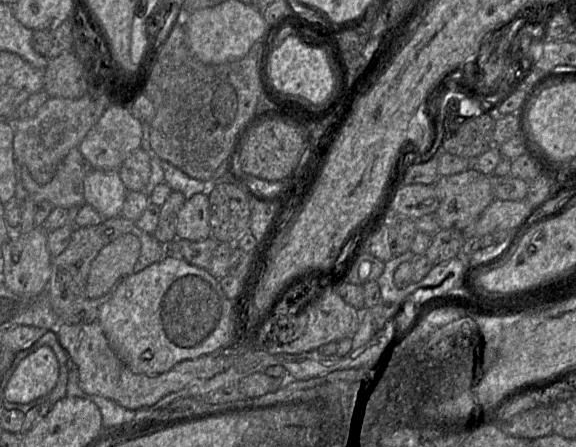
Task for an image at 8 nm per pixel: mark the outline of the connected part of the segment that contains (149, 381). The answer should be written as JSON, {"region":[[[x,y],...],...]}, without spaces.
{"region":[[[60,323],[56,334],[61,346],[67,351],[78,368],[79,385],[86,396],[99,395],[128,409],[155,404],[164,396],[186,387],[192,380],[206,380],[237,364],[236,353],[215,353],[184,360],[170,370],[157,375],[136,374],[130,371],[111,348],[99,323]]]}

